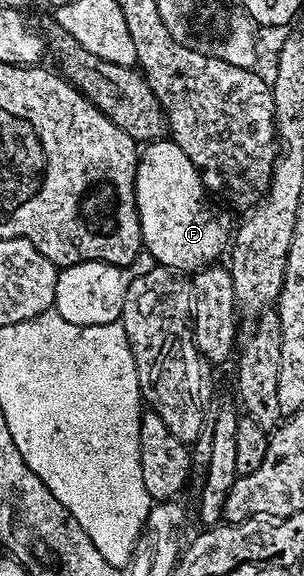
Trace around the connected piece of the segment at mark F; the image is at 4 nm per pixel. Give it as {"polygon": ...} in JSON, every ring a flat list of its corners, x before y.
{"polygon":[[156,140,146,143,139,155,139,163,135,169,135,207,139,213,143,250,151,253,158,265,168,268,202,268,214,263,219,253,226,251,229,246,229,230,219,219,219,214,211,206,203,206,205,191,203,181,193,168,193,160,181,152,177,143,170,140]]}

